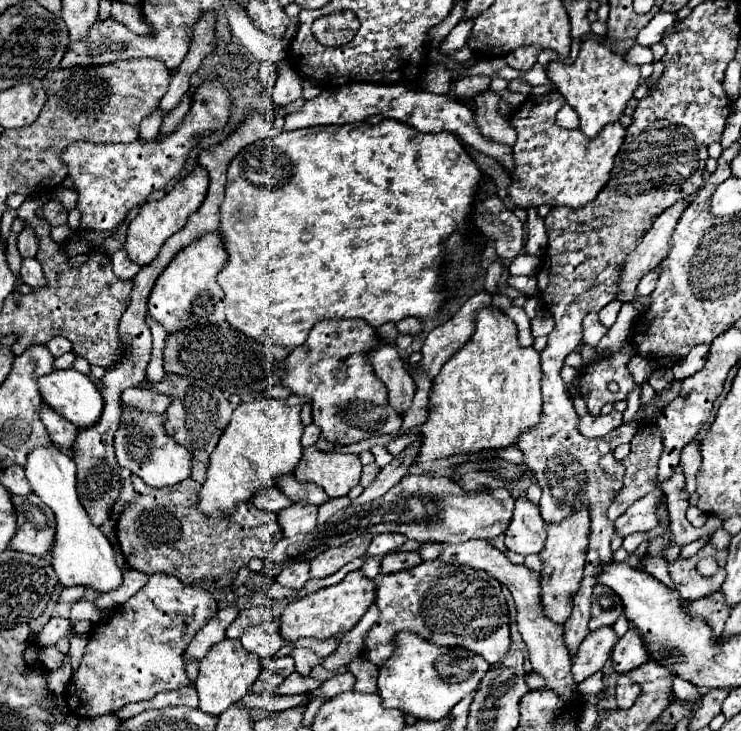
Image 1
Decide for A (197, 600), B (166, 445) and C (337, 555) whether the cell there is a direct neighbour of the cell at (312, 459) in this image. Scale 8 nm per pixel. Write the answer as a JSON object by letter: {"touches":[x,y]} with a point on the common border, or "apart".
{"A":"apart","B":"apart","C":"apart"}

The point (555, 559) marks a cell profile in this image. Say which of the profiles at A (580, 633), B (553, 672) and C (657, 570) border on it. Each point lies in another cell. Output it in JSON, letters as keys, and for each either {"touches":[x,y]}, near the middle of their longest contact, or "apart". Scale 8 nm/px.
{"A":{"touches":[574,595]},"B":{"touches":[543,606]},"C":"apart"}

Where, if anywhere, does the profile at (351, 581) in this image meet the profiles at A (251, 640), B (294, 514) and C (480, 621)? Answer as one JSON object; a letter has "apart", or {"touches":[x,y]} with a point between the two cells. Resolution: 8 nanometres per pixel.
{"A":{"touches":[280,632]},"B":"apart","C":{"touches":[375,591]}}

